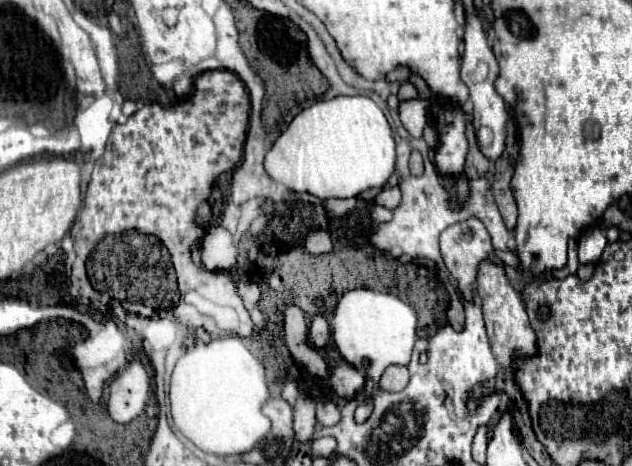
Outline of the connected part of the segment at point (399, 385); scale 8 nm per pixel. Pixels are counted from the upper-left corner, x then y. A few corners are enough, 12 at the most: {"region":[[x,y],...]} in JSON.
{"region":[[389,366],[381,376],[383,390],[403,390],[409,382],[405,366]]}

